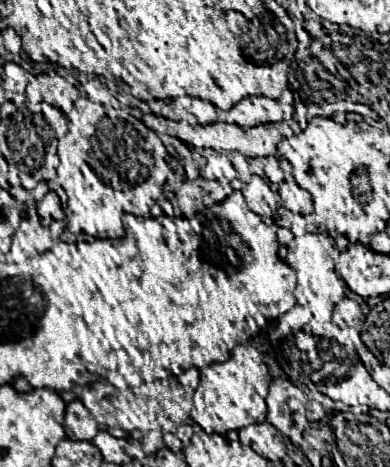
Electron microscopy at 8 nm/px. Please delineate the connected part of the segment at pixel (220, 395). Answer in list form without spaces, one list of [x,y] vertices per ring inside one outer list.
[[[237,344],[233,350],[233,356],[227,362],[217,362],[217,364],[211,364],[201,370],[201,384],[193,396],[195,414],[191,414],[191,418],[207,434],[225,434],[229,430],[241,430],[255,422],[267,422],[265,400],[267,400],[267,392],[269,392],[269,382],[271,382],[271,376],[269,376],[265,362],[261,360],[261,352],[253,344]]]

